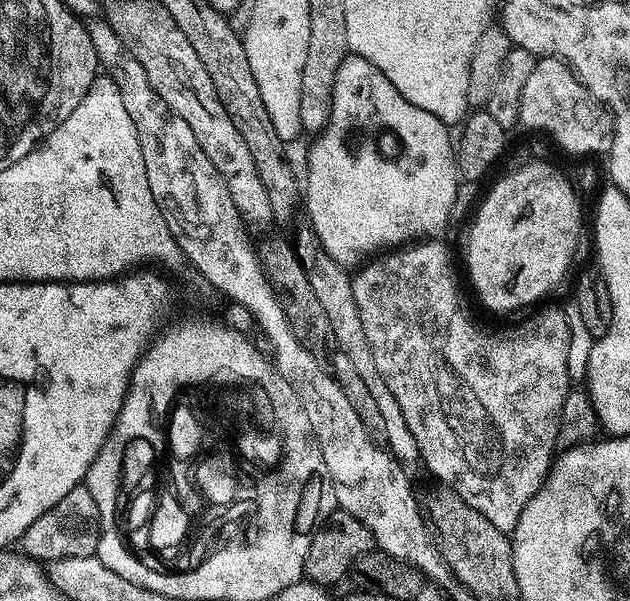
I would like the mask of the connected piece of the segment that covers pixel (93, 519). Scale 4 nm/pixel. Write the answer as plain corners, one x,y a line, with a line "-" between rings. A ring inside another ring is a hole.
86,483
78,484
57,506
45,510
29,530
25,530
21,541
22,555
36,562
50,562
65,558
85,558
95,555
99,545
99,511
93,494
89,494

